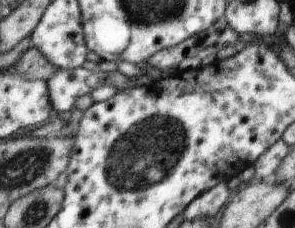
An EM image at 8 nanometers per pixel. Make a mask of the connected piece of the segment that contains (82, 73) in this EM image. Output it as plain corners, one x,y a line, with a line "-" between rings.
84,68
58,71
47,80
50,89
52,106
56,112
68,115
74,102
104,85
104,71
87,71

